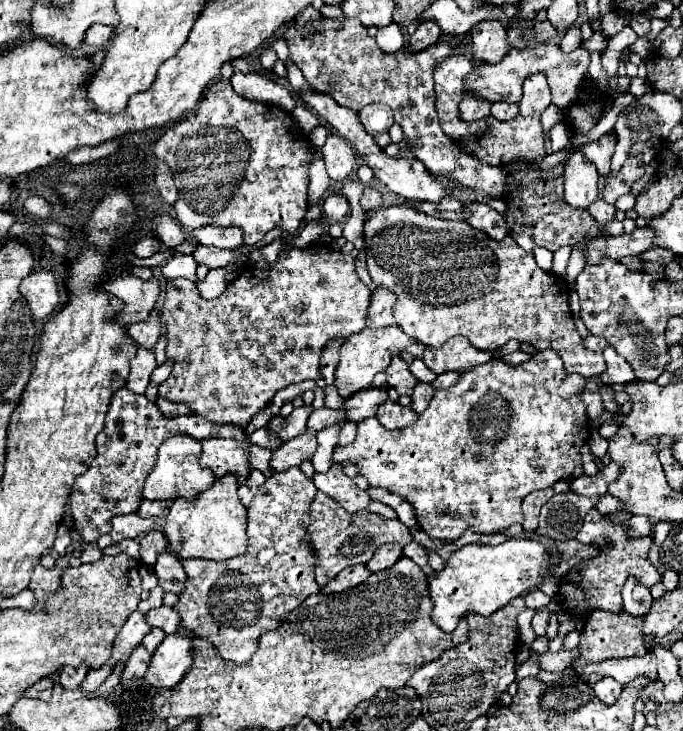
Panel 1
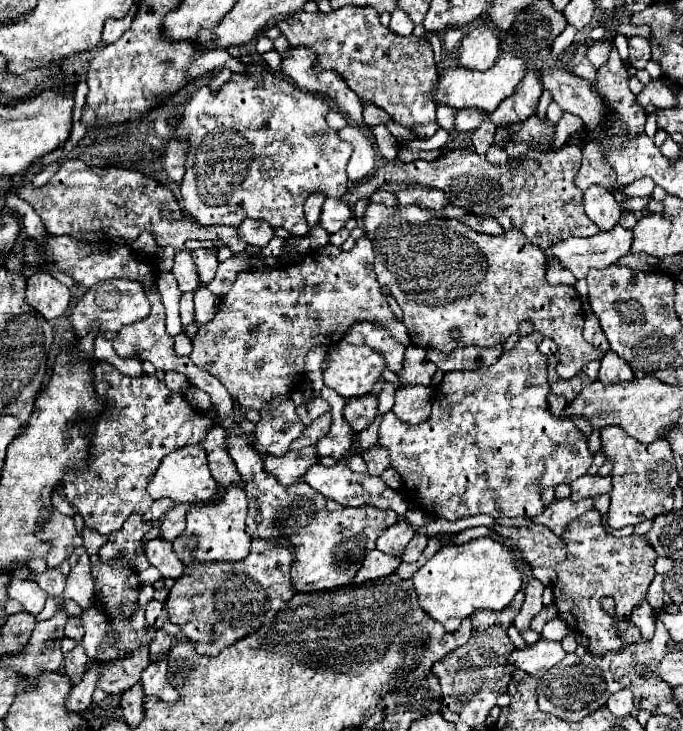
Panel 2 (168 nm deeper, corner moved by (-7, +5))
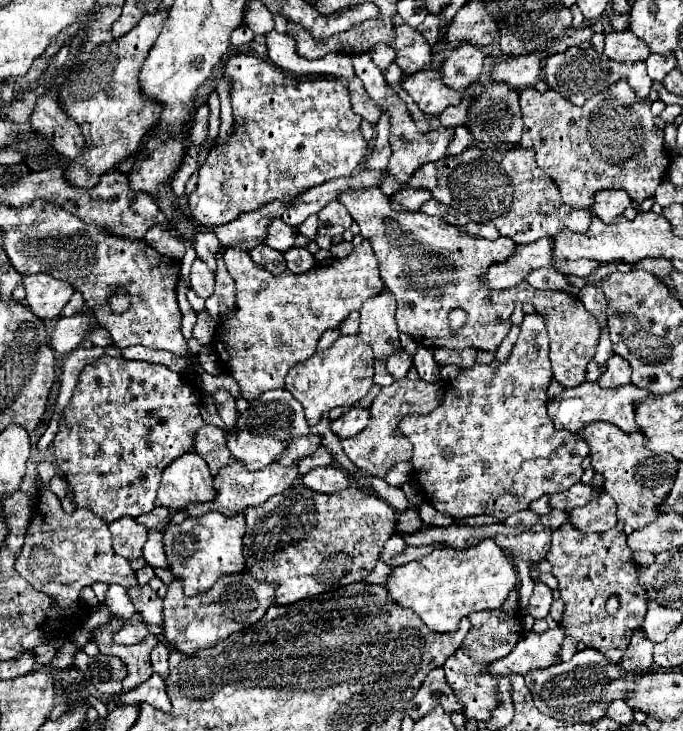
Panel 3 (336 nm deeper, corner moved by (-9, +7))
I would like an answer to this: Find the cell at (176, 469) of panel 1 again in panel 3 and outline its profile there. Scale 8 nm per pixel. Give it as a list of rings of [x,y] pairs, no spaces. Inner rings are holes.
[[[189,452],[163,470],[155,506],[179,510],[189,502],[211,502],[213,498],[213,476],[205,460],[197,452]]]

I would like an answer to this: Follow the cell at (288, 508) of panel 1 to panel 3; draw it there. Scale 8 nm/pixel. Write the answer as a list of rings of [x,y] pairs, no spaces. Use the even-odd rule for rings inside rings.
[[[247,570],[221,576],[213,584],[213,588],[197,596],[185,596],[181,580],[173,580],[163,600],[165,642],[187,654],[195,654],[197,650],[211,648],[213,644],[219,644],[233,632],[249,628],[251,624],[261,620],[263,614],[269,610],[269,606],[275,602],[275,590],[277,584],[267,584],[267,582],[261,584]]]

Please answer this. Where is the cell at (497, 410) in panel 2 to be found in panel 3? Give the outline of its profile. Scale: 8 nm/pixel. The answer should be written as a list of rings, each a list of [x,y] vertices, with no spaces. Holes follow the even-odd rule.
[[[527,314],[523,324],[521,324],[521,334],[517,338],[517,344],[513,346],[511,350],[511,356],[505,360],[505,362],[491,362],[491,364],[475,364],[473,368],[465,368],[459,372],[457,378],[449,380],[445,384],[445,394],[443,394],[443,400],[441,404],[425,414],[425,416],[405,416],[401,422],[399,422],[399,432],[409,438],[409,442],[413,444],[413,456],[411,456],[411,464],[413,464],[413,478],[415,482],[419,484],[419,488],[423,490],[425,498],[431,502],[431,506],[435,506],[439,512],[443,514],[449,514],[453,518],[467,518],[467,516],[477,516],[477,514],[489,514],[489,516],[495,516],[499,520],[507,518],[509,514],[513,512],[519,512],[519,510],[527,510],[531,502],[539,500],[543,494],[557,494],[557,492],[563,492],[567,488],[571,488],[573,484],[577,484],[581,480],[581,474],[583,474],[583,458],[589,456],[589,444],[585,440],[581,440],[579,434],[573,434],[573,432],[567,432],[567,430],[555,430],[551,420],[549,420],[549,414],[547,414],[547,386],[549,386],[553,379],[553,373],[551,368],[551,362],[549,359],[549,336],[547,336],[547,328],[545,328],[545,320],[539,316],[539,314]]]

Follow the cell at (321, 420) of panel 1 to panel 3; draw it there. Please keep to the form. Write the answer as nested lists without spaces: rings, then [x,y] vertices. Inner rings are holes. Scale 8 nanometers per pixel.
[[[305,434],[305,436],[293,438],[289,442],[289,446],[285,448],[285,452],[281,454],[279,464],[287,466],[291,462],[297,462],[297,460],[301,460],[301,456],[309,456],[309,452],[317,450],[319,444],[321,444],[321,438],[319,436],[313,436],[313,434]]]

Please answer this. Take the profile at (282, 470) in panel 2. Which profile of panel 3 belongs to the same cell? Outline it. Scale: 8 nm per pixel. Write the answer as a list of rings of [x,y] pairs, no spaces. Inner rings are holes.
[[[233,462],[225,468],[221,468],[219,472],[221,476],[217,476],[217,496],[213,502],[191,502],[189,506],[183,508],[183,512],[187,514],[187,518],[199,518],[207,512],[213,512],[213,510],[219,510],[221,514],[225,516],[235,516],[237,512],[243,512],[247,506],[255,506],[255,504],[261,504],[265,502],[267,498],[275,496],[275,494],[281,494],[285,492],[295,480],[297,480],[297,464],[291,464],[291,466],[281,466],[279,462],[273,462],[257,472],[251,472],[245,468],[245,464],[241,462]]]

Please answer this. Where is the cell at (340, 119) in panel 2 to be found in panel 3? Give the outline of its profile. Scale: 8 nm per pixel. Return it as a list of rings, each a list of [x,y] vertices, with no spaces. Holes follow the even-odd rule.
[[[351,80],[349,82],[349,92],[351,92],[351,106],[353,112],[359,114],[363,120],[369,120],[371,124],[375,124],[379,120],[381,108],[377,108],[377,104],[371,100],[371,96],[365,92],[365,86],[361,84],[361,80]]]

